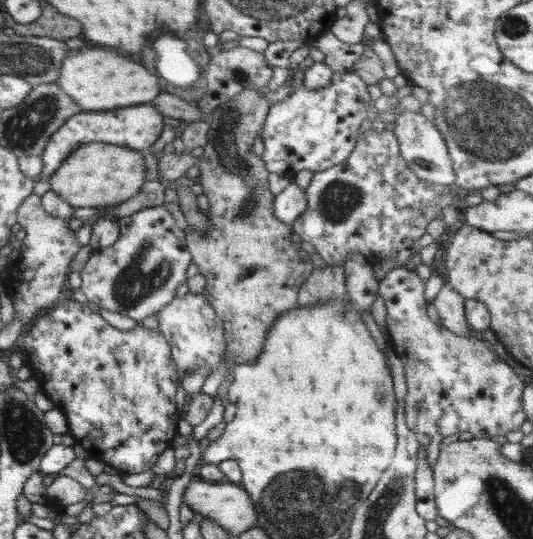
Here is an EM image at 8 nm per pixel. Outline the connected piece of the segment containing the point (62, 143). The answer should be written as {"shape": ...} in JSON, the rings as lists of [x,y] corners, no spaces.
{"shape":[[[151,104],[76,113],[68,117],[48,139],[44,152],[41,154],[43,170],[40,178],[50,178],[50,175],[62,165],[62,161],[66,157],[70,156],[80,145],[86,143],[114,144],[141,153],[148,152],[162,134],[165,125],[163,119],[162,114]]]}

